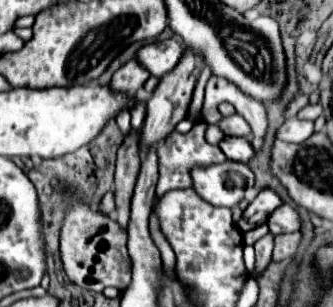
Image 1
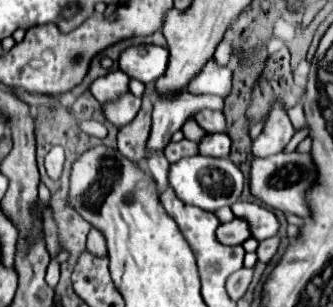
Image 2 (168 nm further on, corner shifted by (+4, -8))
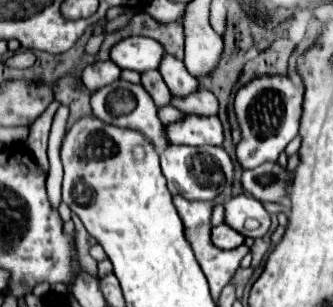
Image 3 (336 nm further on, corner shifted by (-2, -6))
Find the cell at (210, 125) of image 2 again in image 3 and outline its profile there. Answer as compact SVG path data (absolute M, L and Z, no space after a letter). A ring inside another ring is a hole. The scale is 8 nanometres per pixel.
M198 88L196 92L182 98L172 96L170 104L184 114L204 114L204 116L218 114L218 100L206 88Z

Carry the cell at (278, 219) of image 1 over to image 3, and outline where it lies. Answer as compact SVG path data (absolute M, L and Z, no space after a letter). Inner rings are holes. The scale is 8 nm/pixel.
M238 194L224 202L224 224L246 238L260 238L270 228L270 214L256 198Z

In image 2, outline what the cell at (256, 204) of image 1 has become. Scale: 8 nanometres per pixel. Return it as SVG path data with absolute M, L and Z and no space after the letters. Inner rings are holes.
M234 218L232 222L222 224L218 228L216 236L220 242L224 242L228 246L236 246L236 244L242 244L244 240L248 240L252 234L250 234L250 224L244 218Z

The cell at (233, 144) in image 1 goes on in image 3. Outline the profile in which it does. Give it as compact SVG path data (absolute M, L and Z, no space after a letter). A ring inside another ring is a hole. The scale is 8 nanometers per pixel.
M186 114L178 122L172 122L164 126L166 140L172 144L188 144L188 146L202 146L212 144L220 146L222 136L222 124L218 116L198 116L198 114Z

